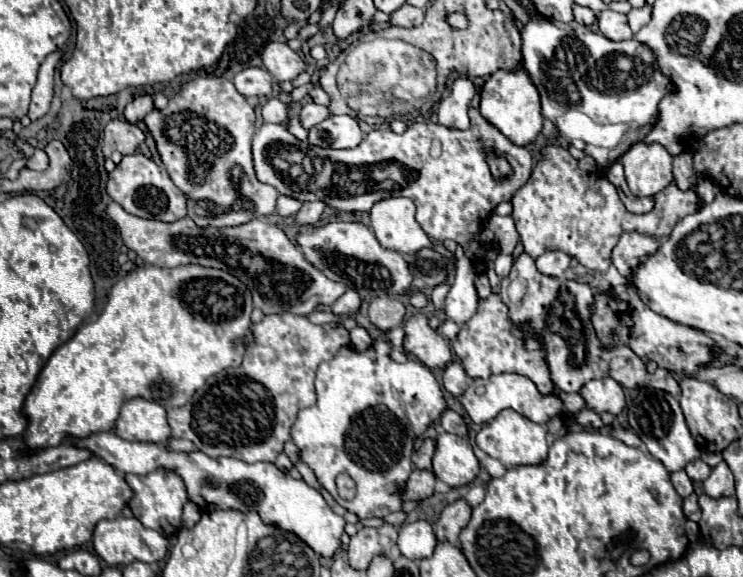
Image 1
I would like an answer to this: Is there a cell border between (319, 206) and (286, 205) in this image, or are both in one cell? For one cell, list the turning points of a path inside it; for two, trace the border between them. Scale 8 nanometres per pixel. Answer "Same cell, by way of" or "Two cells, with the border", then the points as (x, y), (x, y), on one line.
Two cells, with the border (294, 218), (296, 214), (299, 212), (299, 209), (301, 209), (301, 207), (303, 206), (303, 202)

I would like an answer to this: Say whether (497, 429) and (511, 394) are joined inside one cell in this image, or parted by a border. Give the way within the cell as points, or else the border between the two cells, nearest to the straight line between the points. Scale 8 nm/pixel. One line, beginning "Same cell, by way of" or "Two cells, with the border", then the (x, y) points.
Two cells, with the border (480, 426), (493, 421), (505, 409), (513, 409), (513, 411), (525, 415), (533, 423), (546, 426)

